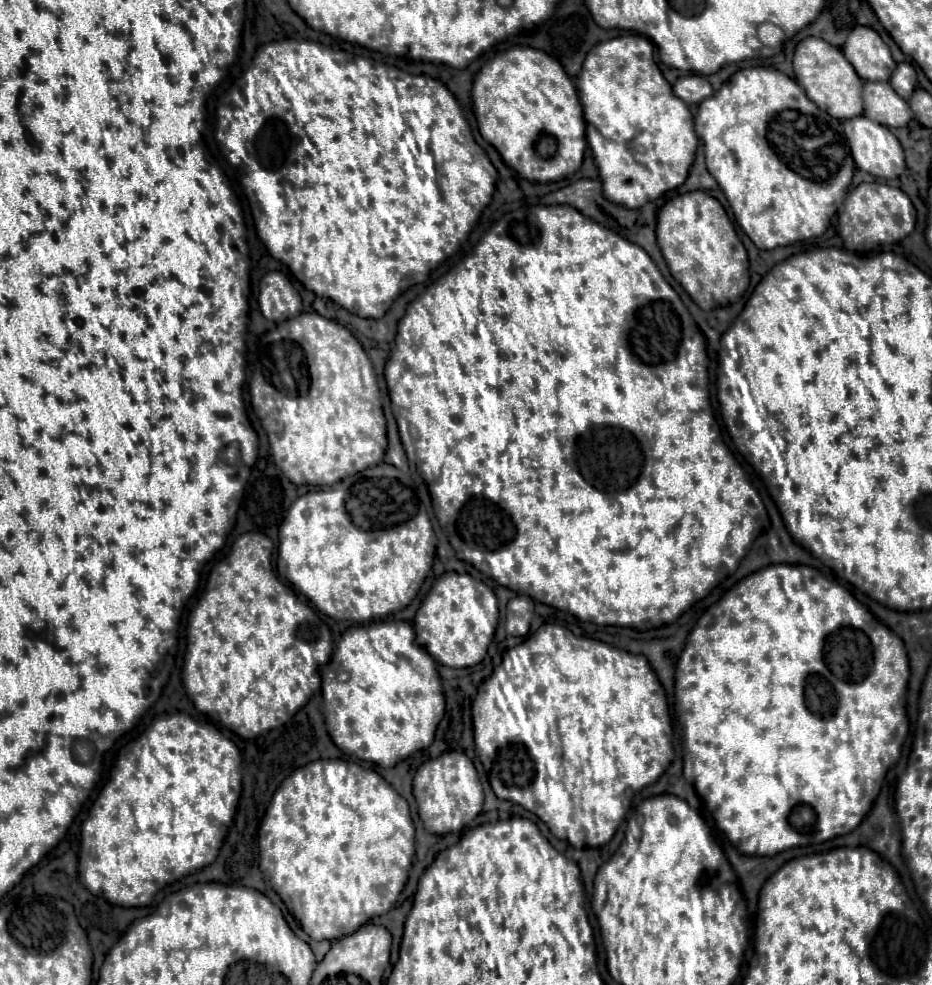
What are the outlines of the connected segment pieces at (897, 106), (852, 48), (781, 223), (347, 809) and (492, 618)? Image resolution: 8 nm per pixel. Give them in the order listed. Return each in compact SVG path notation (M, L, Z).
M865 82L863 86L863 100L865 100L865 116L881 122L889 128L905 126L913 112L909 104L897 96L897 92L889 86L889 82Z
M855 26L851 30L843 54L863 80L889 80L897 66L881 36L869 26Z
M761 66L735 72L711 98L699 104L695 132L703 140L707 170L725 192L739 226L757 248L787 246L821 236L829 228L829 220L839 210L851 184L855 162L851 150L847 150L841 120L817 108L793 78Z
M317 760L317 762L309 762L301 768L297 768L275 790L275 794L267 806L267 812L261 820L261 826L259 826L259 870L263 872L269 886L281 896L283 904L293 912L293 916L301 924L301 928L313 940L343 938L345 934L353 934L353 930L367 924L373 916L387 914L407 882L407 872L409 872L413 854L415 854L415 828L413 828L411 816L409 816L407 800L399 792L395 792L393 786L383 776L379 776L375 770L363 768L357 762L349 762L349 760Z
M445 572L431 586L413 620L415 642L421 648L425 648L437 662L453 668L479 664L493 638L495 626L497 626L497 598L492 589L469 574L457 572Z

